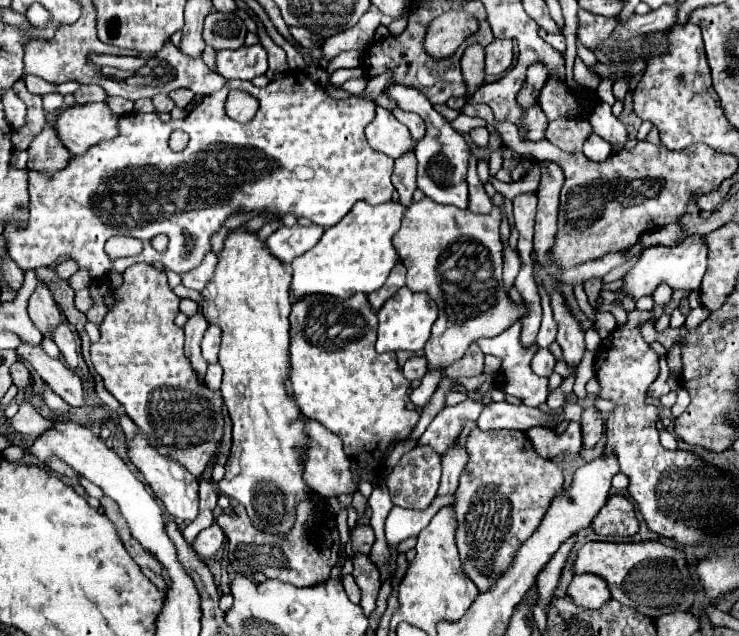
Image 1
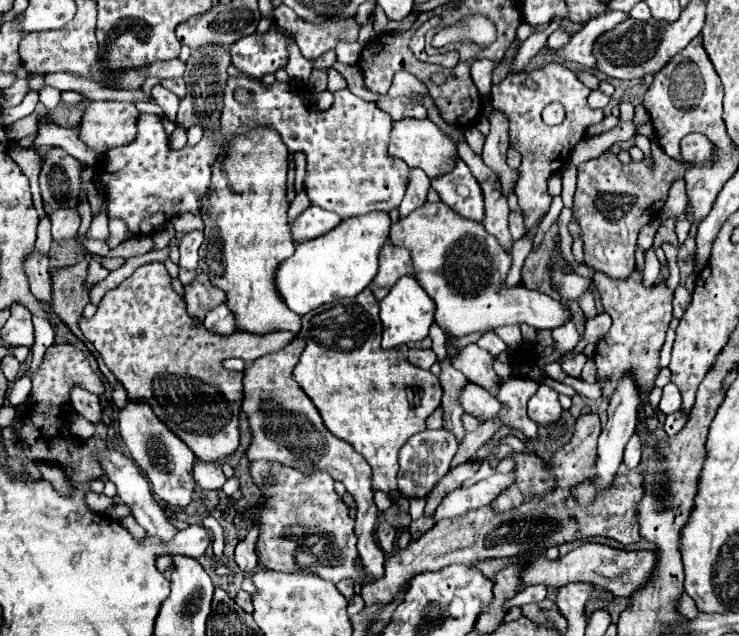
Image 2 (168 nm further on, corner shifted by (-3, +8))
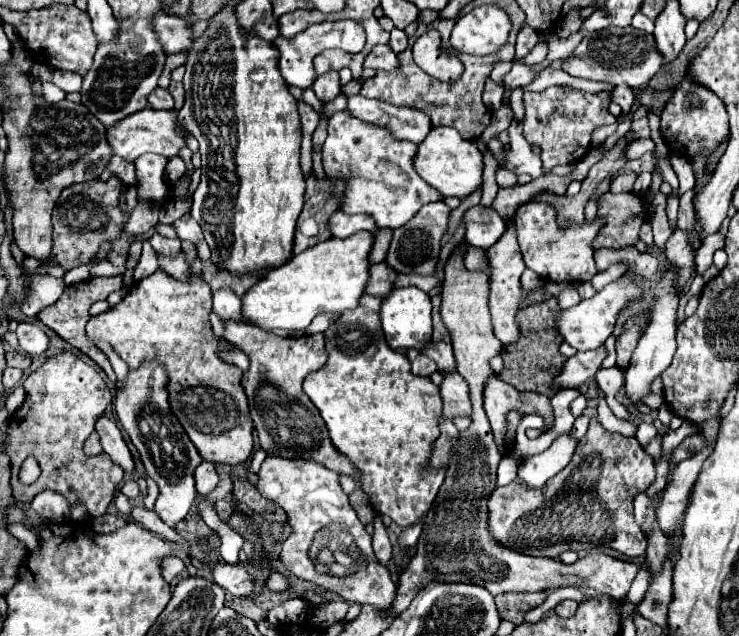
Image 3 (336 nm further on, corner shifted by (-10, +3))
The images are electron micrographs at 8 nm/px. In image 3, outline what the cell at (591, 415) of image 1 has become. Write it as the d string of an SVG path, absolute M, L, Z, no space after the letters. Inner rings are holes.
M593 419L589 431L579 441L579 449L571 463L549 479L543 487L529 489L523 481L515 479L507 487L497 487L489 497L489 525L495 539L503 541L509 549L535 557L559 557L563 551L589 551L593 547L611 547L627 557L643 557L647 551L647 539L641 527L633 519L633 499L643 493L655 479L653 457L637 443L635 437L623 437L603 429Z

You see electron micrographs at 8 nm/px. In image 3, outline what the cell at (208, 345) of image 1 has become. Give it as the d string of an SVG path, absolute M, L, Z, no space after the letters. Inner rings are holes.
M217 289L213 291L213 311L221 317L239 317L239 321L243 321L241 317L241 299L231 291L231 289Z

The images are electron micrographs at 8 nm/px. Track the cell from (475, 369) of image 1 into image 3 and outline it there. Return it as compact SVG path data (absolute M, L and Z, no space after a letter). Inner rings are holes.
M495 375L487 383L485 389L485 411L495 435L495 443L501 451L503 457L509 453L509 443L507 443L507 413L517 411L517 413L539 413L547 419L553 419L553 409L551 401L545 395L537 393L519 393L515 387L507 385L505 381L499 381Z

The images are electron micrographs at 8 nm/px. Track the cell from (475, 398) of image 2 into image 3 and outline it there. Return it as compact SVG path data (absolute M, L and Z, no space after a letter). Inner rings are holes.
M439 371L443 375L443 383L439 385L441 399L443 399L443 415L453 417L469 417L471 415L471 399L467 393L467 383L463 377L453 371Z

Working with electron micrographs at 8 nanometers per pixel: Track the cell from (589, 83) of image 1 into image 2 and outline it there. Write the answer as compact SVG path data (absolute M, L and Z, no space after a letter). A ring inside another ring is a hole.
M558 28L547 39L546 43L550 48L561 48L570 40L569 35L564 29Z

